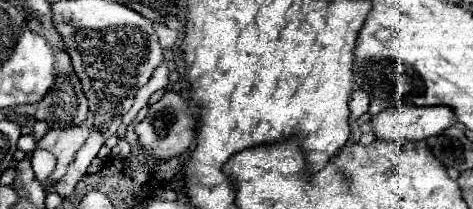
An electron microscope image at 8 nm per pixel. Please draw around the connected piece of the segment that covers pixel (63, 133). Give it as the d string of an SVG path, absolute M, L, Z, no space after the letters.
M82 123L82 125L74 125L74 127L66 127L66 129L50 129L40 141L38 141L38 147L50 151L56 155L58 163L56 163L56 169L54 173L50 175L52 181L58 181L68 165L74 161L74 155L76 151L86 143L90 131L88 131L88 125Z

